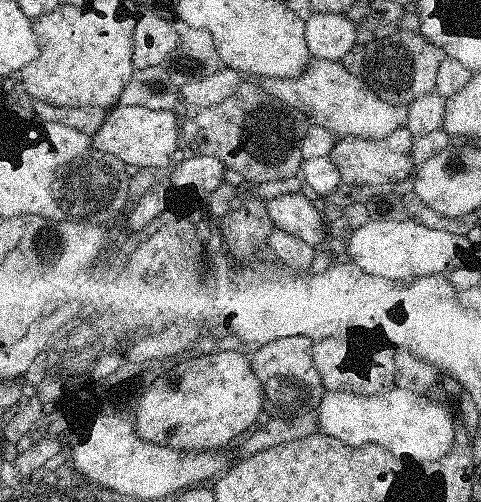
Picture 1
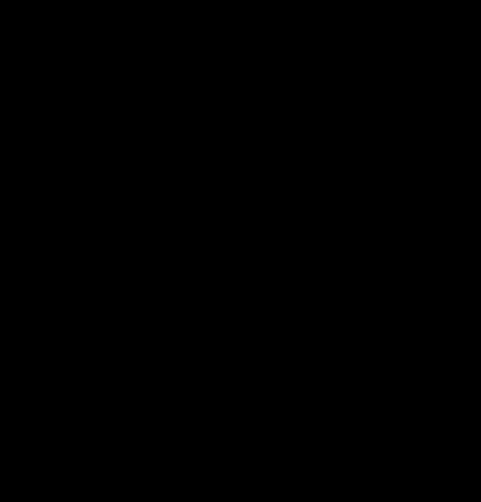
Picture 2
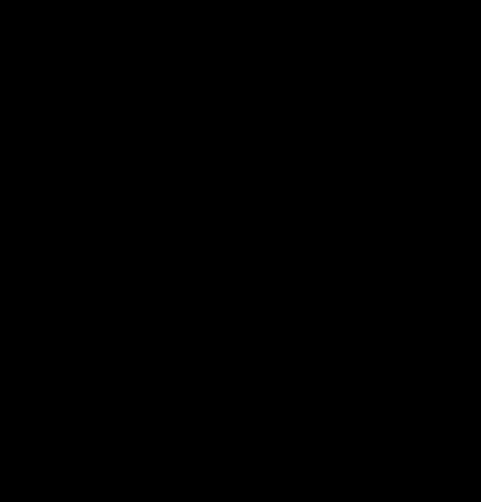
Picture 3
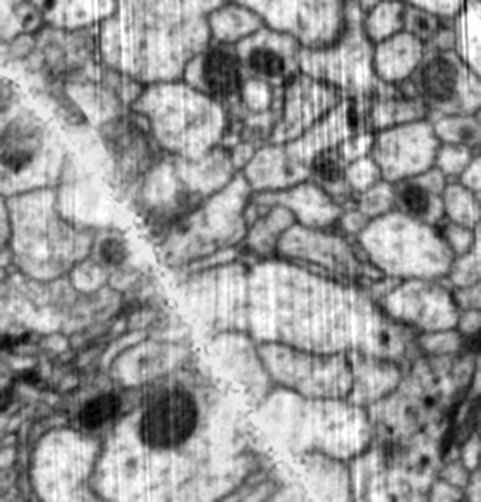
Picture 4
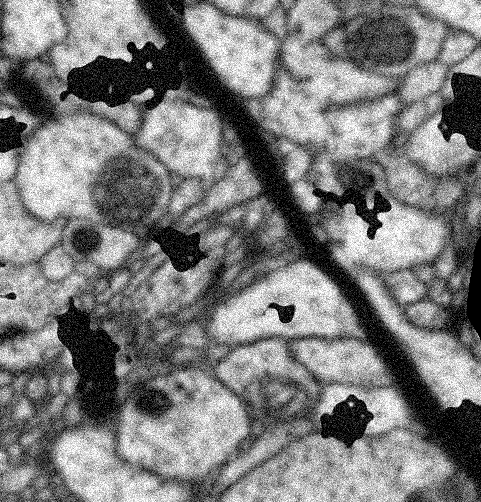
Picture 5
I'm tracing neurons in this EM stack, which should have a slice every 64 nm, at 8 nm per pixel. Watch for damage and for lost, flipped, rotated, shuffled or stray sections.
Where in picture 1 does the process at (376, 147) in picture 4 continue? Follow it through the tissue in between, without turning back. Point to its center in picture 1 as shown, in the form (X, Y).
(361, 162)

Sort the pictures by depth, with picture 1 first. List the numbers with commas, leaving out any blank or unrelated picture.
1, 5, 4

